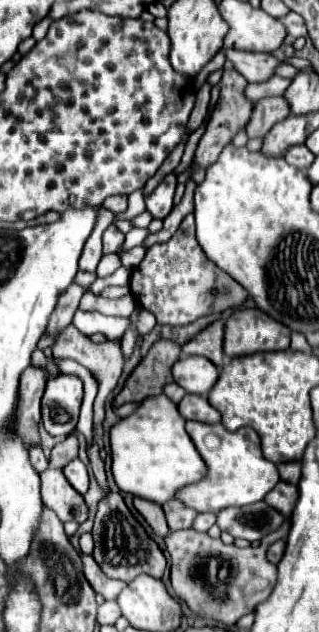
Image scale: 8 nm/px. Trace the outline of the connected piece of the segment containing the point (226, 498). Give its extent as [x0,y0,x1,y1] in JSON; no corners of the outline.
[178,420,280,512]

